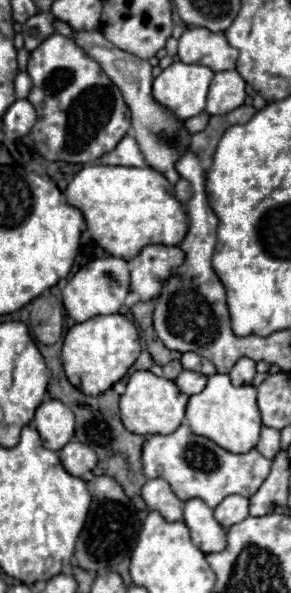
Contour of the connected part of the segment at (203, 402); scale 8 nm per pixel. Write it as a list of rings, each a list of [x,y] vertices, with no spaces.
[[[212,374],[208,376],[206,388],[200,394],[190,396],[186,406],[186,422],[190,424],[192,432],[198,432],[198,436],[214,440],[228,452],[248,452],[258,444],[262,428],[262,418],[256,406],[256,388],[234,388],[228,374]]]

